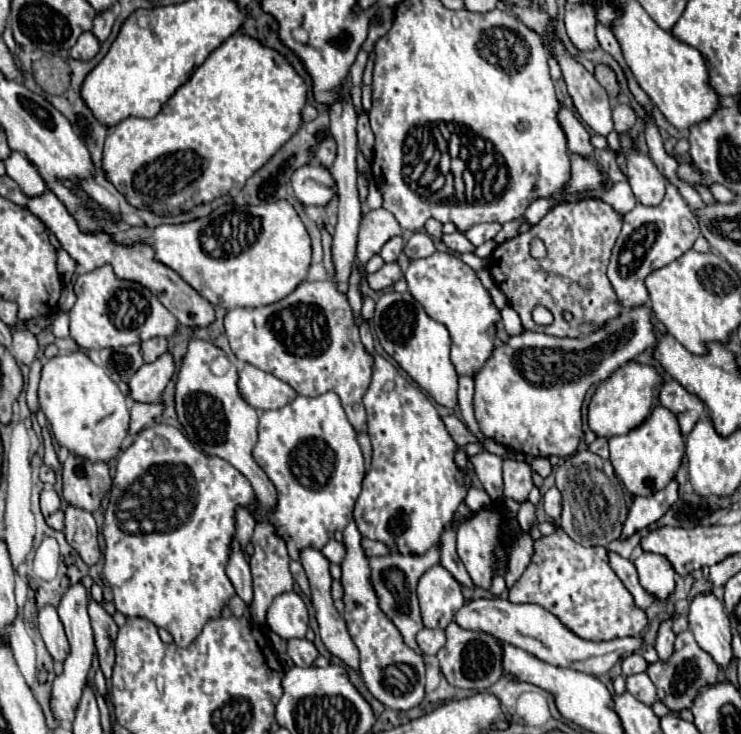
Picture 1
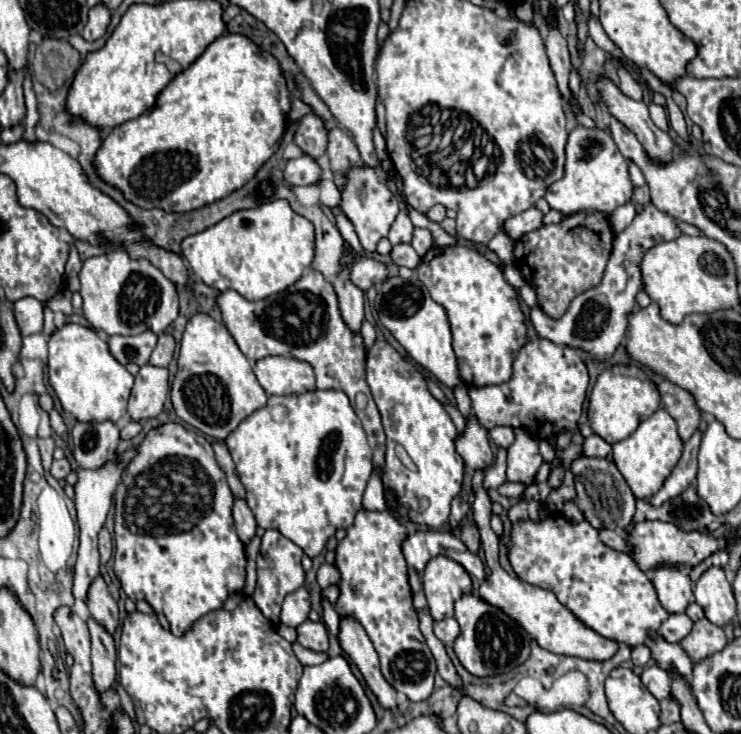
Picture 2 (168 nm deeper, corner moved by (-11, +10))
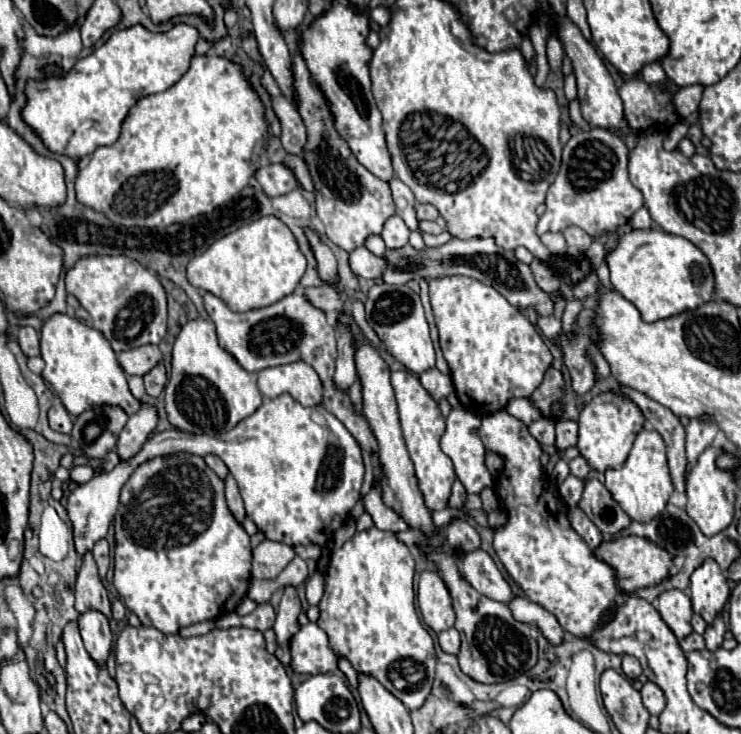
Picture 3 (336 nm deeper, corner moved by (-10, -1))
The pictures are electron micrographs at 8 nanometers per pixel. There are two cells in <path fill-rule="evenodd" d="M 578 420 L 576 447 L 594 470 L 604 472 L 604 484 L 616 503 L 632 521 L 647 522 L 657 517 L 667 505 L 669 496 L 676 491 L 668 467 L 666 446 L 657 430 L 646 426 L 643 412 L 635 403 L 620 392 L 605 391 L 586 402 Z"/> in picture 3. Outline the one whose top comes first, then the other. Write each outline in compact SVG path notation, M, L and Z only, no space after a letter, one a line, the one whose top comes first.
M605 391L586 402L578 420L578 442L576 447L594 470L605 472L612 468L621 468L631 452L633 442L646 422L643 412L635 403L620 392Z
M645 426L637 434L631 452L621 468L604 472L604 484L616 503L632 521L647 522L657 517L667 505L669 496L676 491L668 467L666 446L657 430Z

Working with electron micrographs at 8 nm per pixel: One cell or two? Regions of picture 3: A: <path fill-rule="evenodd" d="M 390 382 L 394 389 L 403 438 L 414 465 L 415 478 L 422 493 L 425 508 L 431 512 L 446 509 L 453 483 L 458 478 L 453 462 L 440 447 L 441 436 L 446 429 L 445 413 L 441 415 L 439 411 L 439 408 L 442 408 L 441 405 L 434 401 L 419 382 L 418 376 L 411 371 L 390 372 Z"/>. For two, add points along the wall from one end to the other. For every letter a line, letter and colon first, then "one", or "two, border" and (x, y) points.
A: one

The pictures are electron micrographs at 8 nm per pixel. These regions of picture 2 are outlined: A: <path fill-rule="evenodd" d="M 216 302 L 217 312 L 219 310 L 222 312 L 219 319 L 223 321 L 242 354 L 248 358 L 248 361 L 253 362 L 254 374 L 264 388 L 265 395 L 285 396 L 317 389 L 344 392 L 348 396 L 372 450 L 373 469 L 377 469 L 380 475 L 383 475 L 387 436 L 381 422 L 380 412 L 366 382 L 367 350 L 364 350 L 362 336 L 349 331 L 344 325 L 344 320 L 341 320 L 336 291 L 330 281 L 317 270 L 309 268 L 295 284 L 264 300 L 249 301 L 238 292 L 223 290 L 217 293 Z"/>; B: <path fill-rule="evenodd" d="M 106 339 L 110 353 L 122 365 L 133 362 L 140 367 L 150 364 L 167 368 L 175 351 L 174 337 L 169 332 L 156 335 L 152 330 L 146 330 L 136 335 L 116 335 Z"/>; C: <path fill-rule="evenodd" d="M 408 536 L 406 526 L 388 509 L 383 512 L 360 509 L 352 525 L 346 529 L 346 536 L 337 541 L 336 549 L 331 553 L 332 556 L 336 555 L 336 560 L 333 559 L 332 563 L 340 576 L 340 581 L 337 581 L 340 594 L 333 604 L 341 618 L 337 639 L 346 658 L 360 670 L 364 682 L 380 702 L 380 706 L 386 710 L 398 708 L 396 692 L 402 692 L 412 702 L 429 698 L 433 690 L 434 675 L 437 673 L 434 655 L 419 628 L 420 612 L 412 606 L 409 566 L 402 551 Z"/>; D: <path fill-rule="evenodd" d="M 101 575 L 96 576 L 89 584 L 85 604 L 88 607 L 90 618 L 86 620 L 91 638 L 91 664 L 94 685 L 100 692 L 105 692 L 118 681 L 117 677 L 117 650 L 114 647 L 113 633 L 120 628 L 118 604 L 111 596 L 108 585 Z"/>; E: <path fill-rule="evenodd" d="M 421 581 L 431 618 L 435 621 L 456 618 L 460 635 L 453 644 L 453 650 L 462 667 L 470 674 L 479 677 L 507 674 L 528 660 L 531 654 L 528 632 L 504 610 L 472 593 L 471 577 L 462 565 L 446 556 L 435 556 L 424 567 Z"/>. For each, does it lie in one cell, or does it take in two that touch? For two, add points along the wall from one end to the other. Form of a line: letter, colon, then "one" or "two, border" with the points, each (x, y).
A: two, border (253, 362), (265, 355), (297, 357), (311, 366), (316, 388)
B: two, border (158, 335), (153, 349), (147, 363)
C: two, border (341, 619), (350, 617), (360, 625), (376, 652), (381, 674), (397, 691)
D: two, border (91, 616), (102, 625), (112, 633)
E: two, border (471, 593), (464, 593), (454, 603), (453, 616)

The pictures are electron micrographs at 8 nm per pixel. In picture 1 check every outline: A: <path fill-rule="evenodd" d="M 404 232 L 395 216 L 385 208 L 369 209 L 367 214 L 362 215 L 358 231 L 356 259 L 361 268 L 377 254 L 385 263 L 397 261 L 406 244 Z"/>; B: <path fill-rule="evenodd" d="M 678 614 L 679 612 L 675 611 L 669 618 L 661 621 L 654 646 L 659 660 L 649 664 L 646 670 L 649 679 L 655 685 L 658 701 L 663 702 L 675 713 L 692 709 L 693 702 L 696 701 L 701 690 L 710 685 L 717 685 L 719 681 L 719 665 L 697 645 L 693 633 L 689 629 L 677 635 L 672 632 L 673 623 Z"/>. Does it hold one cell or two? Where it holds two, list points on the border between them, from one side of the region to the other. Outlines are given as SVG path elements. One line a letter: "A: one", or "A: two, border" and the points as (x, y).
A: two, border (402, 237), (399, 235), (393, 236), (380, 249), (379, 253)
B: two, border (676, 635), (673, 651), (669, 657), (659, 659)

